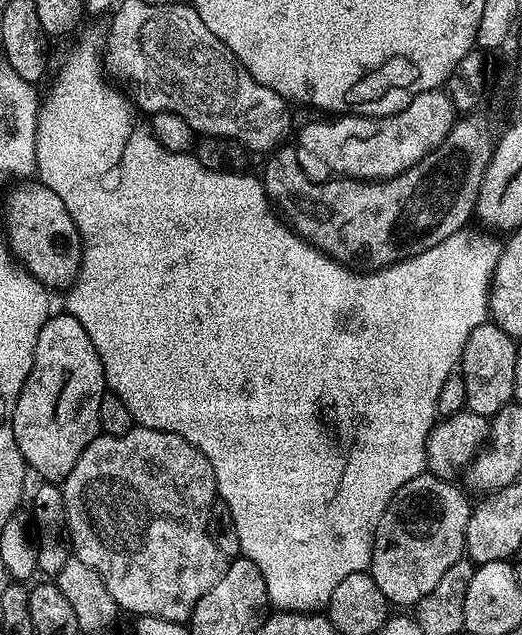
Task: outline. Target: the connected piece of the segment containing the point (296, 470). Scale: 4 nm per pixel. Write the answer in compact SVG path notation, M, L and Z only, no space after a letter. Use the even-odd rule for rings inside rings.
M92 47L78 48L65 61L64 68L57 73L56 80L53 81L52 88L48 91L48 96L46 94L43 96L36 122L35 174L38 176L39 182L46 184L50 189L54 189L54 193L58 193L58 197L62 197L62 205L66 205L66 213L70 213L70 217L74 217L74 225L80 234L82 247L80 271L67 288L68 307L66 307L66 311L67 314L73 315L80 322L82 329L86 329L90 341L94 341L94 349L102 361L107 390L111 394L117 395L122 401L122 405L126 405L126 409L130 409L133 424L158 429L166 433L174 433L178 437L190 441L190 445L194 445L208 458L214 469L216 494L230 509L230 513L234 517L234 529L238 529L240 555L254 561L254 565L258 565L258 569L262 569L262 577L266 577L268 602L276 611L316 613L327 608L330 597L334 593L334 589L338 589L340 582L346 581L346 577L350 577L350 573L368 571L371 568L376 526L382 513L386 513L390 501L398 493L398 489L402 489L402 485L406 485L406 481L414 481L414 477L425 474L426 441L432 431L432 426L438 421L436 414L438 392L442 390L442 381L446 381L446 377L450 377L457 370L462 353L466 349L466 337L470 337L470 333L489 318L488 293L492 285L492 274L495 273L496 263L500 259L501 244L499 242L496 244L492 239L476 235L468 236L467 230L457 231L456 234L446 237L446 241L434 245L434 249L426 249L392 267L381 267L380 270L371 273L357 273L345 264L337 263L335 259L323 255L317 247L312 247L303 237L296 234L274 210L268 194L264 192L264 184L257 176L255 179L254 176L248 174L237 177L231 171L211 171L196 160L195 154L174 153L162 146L154 137L149 120L141 114L135 102L129 96L127 99L114 84L108 83L107 77L104 76L104 67L100 64L100 55Z

